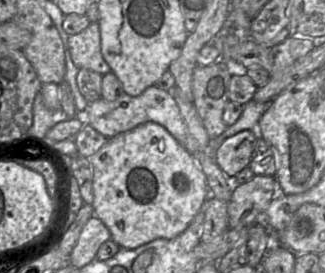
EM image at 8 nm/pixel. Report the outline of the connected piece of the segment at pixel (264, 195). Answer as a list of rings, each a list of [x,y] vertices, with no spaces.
[[[257,176],[245,183],[234,184],[228,203],[229,229],[250,227],[261,220],[271,201],[283,194],[272,176]]]

